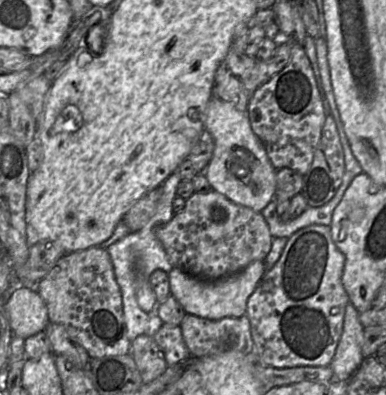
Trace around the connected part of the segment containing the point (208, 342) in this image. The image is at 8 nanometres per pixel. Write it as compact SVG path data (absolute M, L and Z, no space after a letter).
M186 313L180 327L187 348L196 358L232 349L254 352L250 321L245 315L210 320Z

